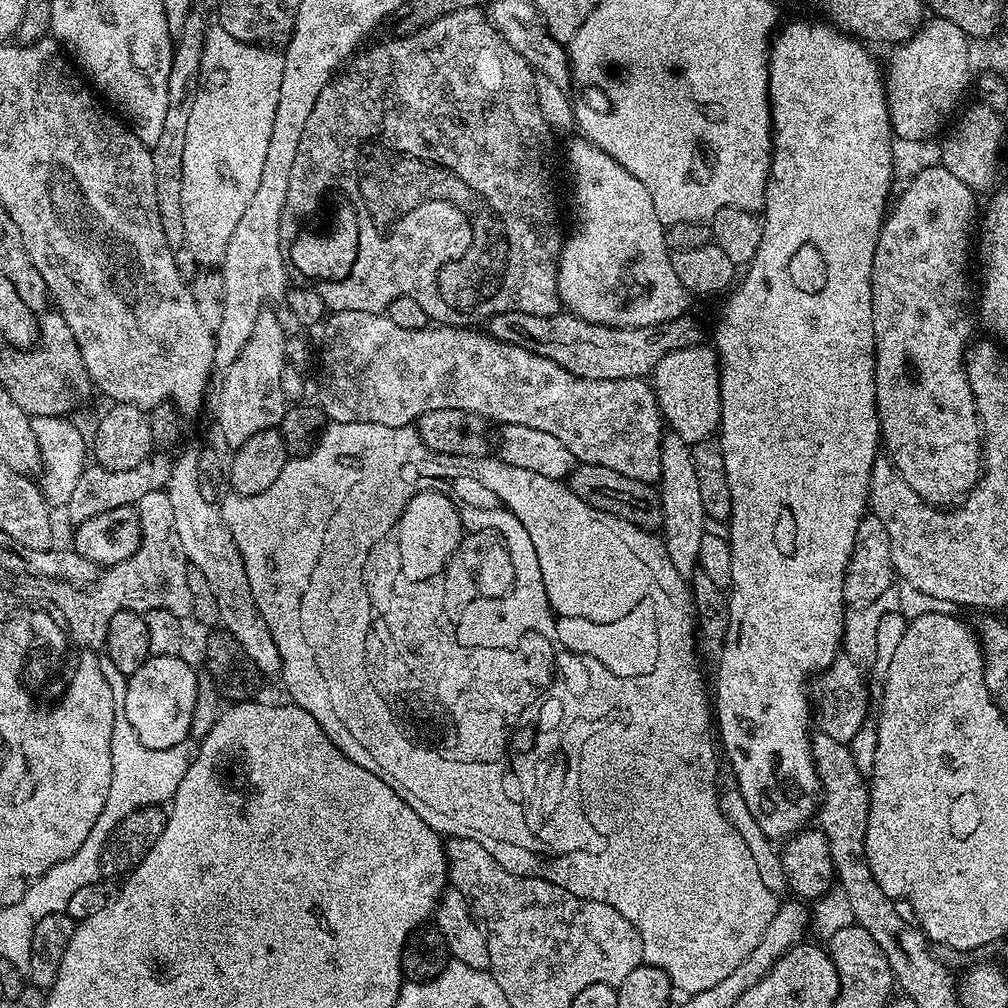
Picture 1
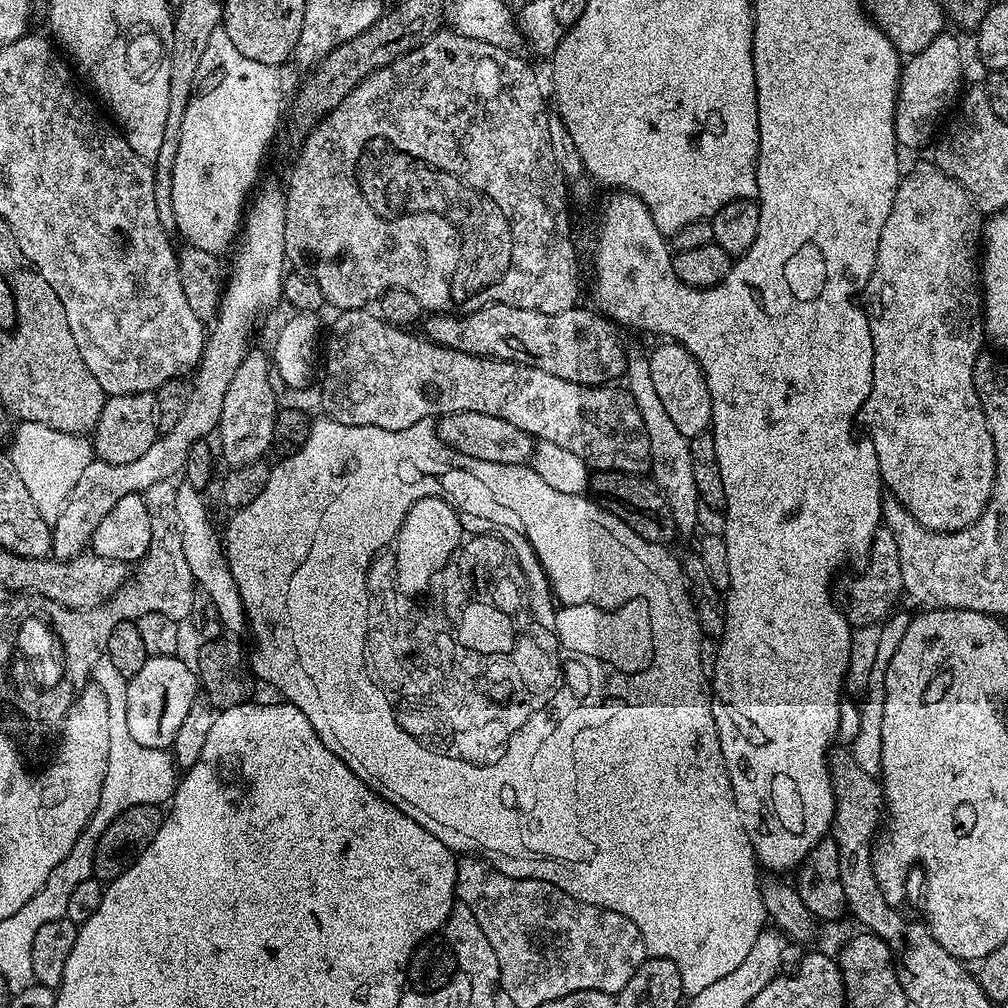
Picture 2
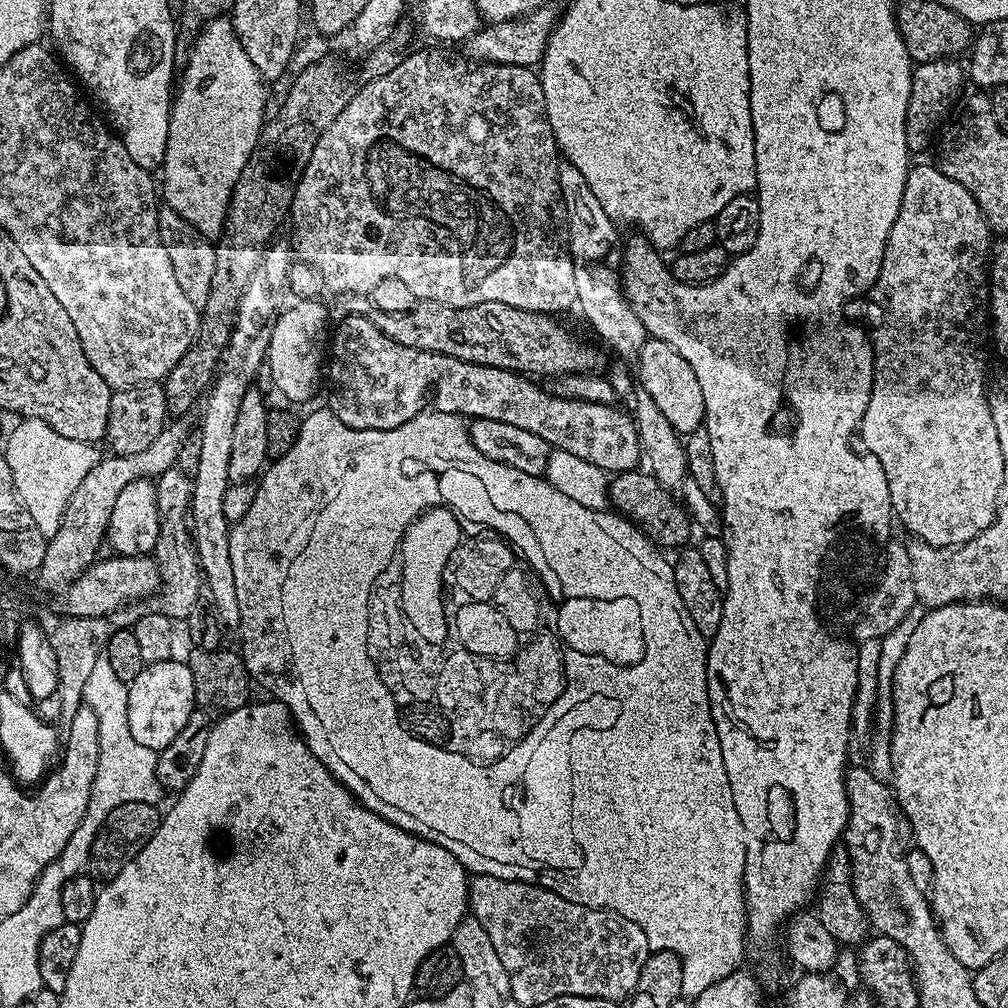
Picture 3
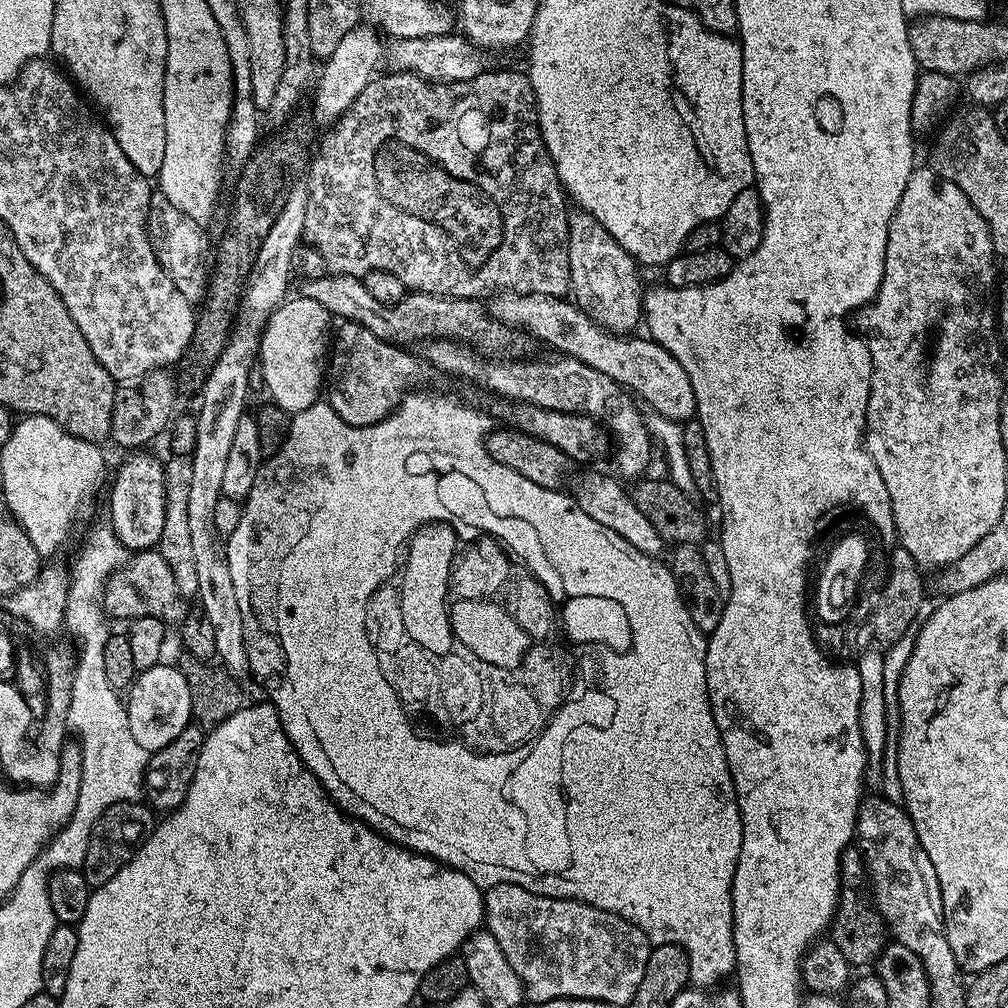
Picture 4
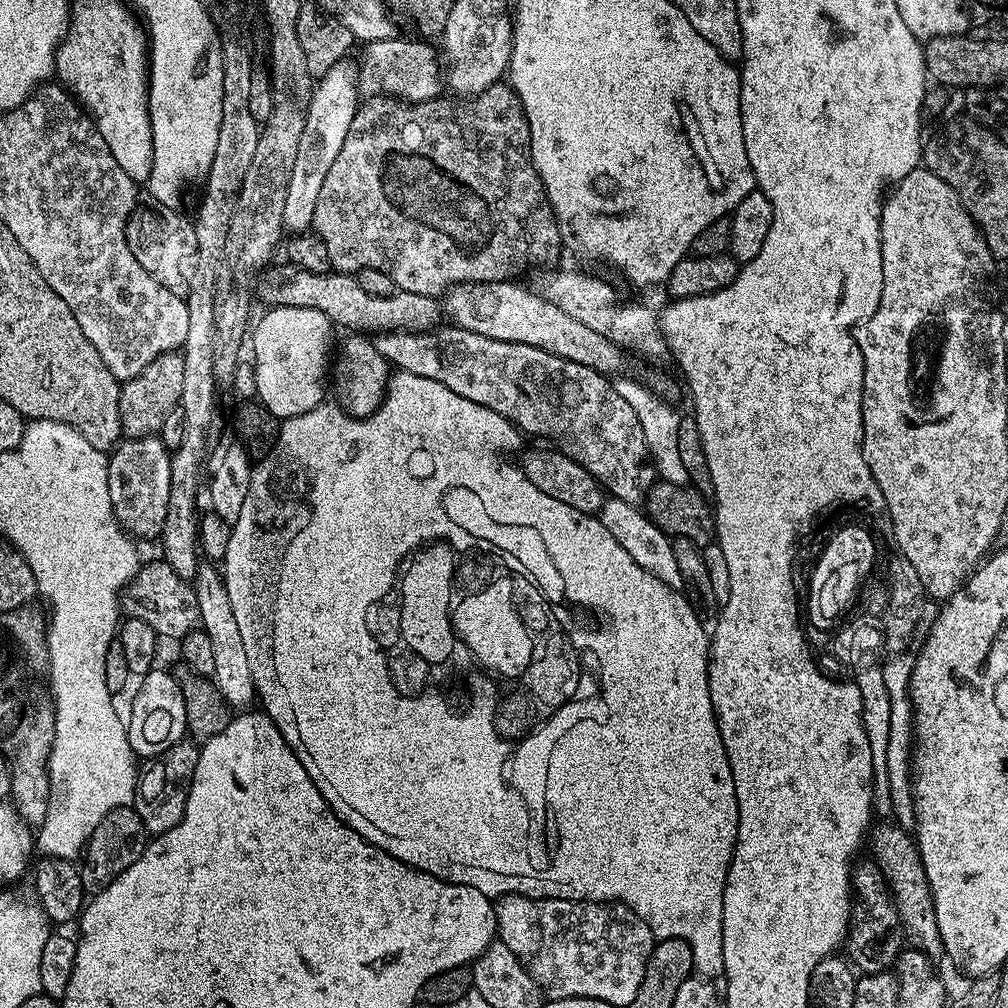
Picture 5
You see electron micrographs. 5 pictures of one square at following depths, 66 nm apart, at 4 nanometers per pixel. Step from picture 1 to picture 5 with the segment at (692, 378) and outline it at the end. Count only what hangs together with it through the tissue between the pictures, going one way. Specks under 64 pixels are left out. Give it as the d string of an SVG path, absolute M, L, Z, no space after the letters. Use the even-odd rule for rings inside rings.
M511 279L488 280L485 284L457 284L455 288L448 289L442 296L442 312L448 316L453 325L462 330L470 330L474 334L482 334L491 340L501 340L502 342L514 342L515 344L525 344L526 346L538 346L538 350L546 350L550 354L558 354L558 358L566 358L570 362L578 362L582 366L597 368L599 372L613 374L620 372L624 368L626 353L614 342L602 338L595 330L590 330L590 326L582 326L578 318L570 318L566 310L554 306L554 302L546 302L533 292L531 287L520 284L511 284Z

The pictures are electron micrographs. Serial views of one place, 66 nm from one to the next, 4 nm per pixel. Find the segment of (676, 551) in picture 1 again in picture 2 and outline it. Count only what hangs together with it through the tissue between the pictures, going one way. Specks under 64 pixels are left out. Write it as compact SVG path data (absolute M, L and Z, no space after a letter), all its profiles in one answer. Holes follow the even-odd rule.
M629 359L622 384L636 402L643 439L650 442L650 479L666 498L666 506L670 506L670 514L674 514L677 533L681 537L688 536L696 528L696 515L702 512L698 485L694 482L694 458L690 458L690 438L674 426L669 412L662 406L662 398L658 398L658 390L654 390L654 378L650 378L647 359Z

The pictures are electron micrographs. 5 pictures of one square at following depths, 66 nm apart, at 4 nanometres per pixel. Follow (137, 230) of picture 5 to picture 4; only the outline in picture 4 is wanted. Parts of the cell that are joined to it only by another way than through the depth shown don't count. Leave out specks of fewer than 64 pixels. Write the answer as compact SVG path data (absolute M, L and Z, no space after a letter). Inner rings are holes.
M153 191L148 207L148 235L150 243L156 250L156 257L160 260L161 266L168 272L168 277L182 290L187 300L193 302L201 301L208 286L209 269L206 265L210 260L210 244L204 234L205 225L201 221L182 214L170 202L164 199L160 191Z

